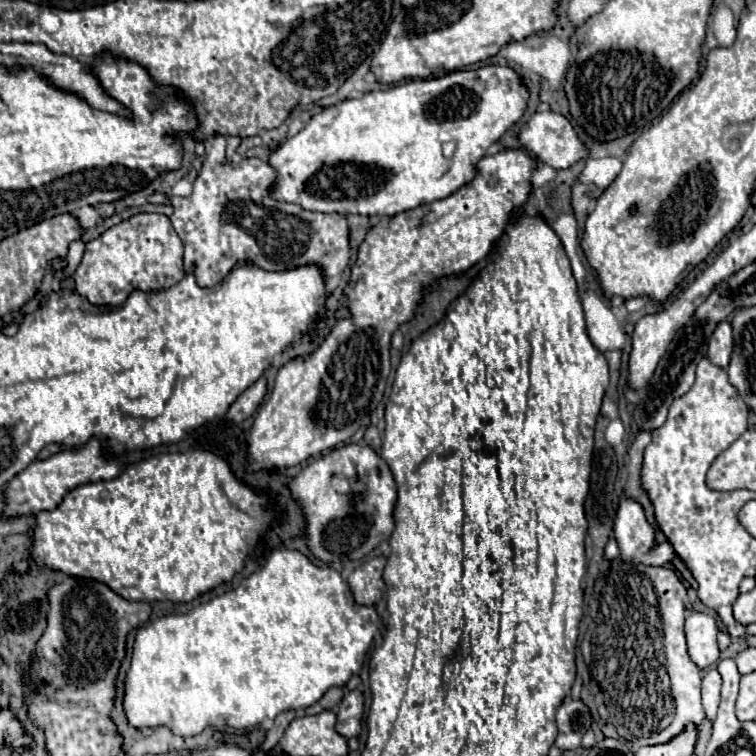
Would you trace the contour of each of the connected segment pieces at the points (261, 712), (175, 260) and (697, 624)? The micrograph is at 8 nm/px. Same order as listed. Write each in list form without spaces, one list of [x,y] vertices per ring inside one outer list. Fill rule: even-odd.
[[[275,549],[263,567],[253,571],[243,583],[227,591],[219,597],[213,597],[211,601],[195,607],[193,611],[185,615],[169,615],[155,619],[147,625],[143,625],[133,641],[133,655],[131,655],[131,665],[125,673],[125,695],[123,695],[123,711],[127,717],[127,723],[135,729],[145,729],[145,727],[167,727],[179,737],[187,735],[197,735],[207,727],[235,727],[235,729],[251,729],[263,719],[275,719],[281,711],[285,709],[305,709],[319,701],[323,693],[329,687],[343,687],[347,681],[357,675],[363,667],[363,659],[367,649],[373,643],[373,635],[379,627],[379,615],[373,607],[363,607],[353,601],[353,595],[349,591],[349,585],[341,579],[341,575],[331,569],[331,567],[317,567],[313,565],[303,553],[291,551],[291,549]],[[369,615],[375,615],[375,623],[369,619]]]
[[[157,213],[133,215],[107,229],[99,239],[89,241],[83,261],[73,275],[77,293],[97,307],[117,307],[137,289],[145,293],[169,289],[183,277],[183,243],[169,217]]]
[[[689,611],[685,619],[685,635],[689,657],[697,663],[699,669],[709,667],[719,661],[717,647],[717,621],[701,611]]]

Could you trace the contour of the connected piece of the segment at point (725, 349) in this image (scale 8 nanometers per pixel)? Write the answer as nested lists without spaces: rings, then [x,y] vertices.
[[[721,321],[721,325],[717,325],[717,329],[713,331],[713,335],[709,339],[707,357],[717,367],[725,369],[729,365],[731,353],[733,353],[733,329],[731,329],[729,321]]]

